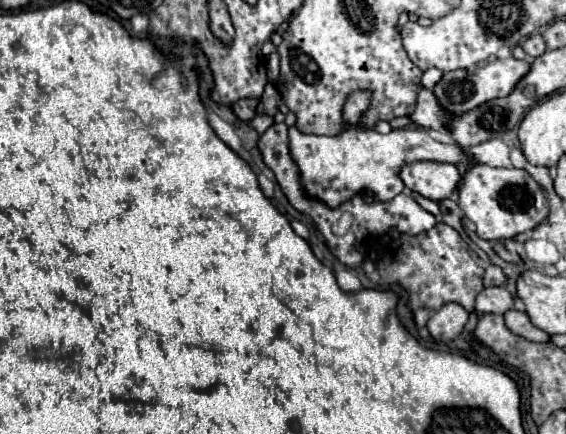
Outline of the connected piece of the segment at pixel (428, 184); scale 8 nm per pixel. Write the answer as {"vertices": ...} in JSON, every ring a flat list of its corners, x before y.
{"vertices":[[412,162,402,168,400,178,412,192,440,202,450,198,450,194,458,188,460,172,452,164]]}

